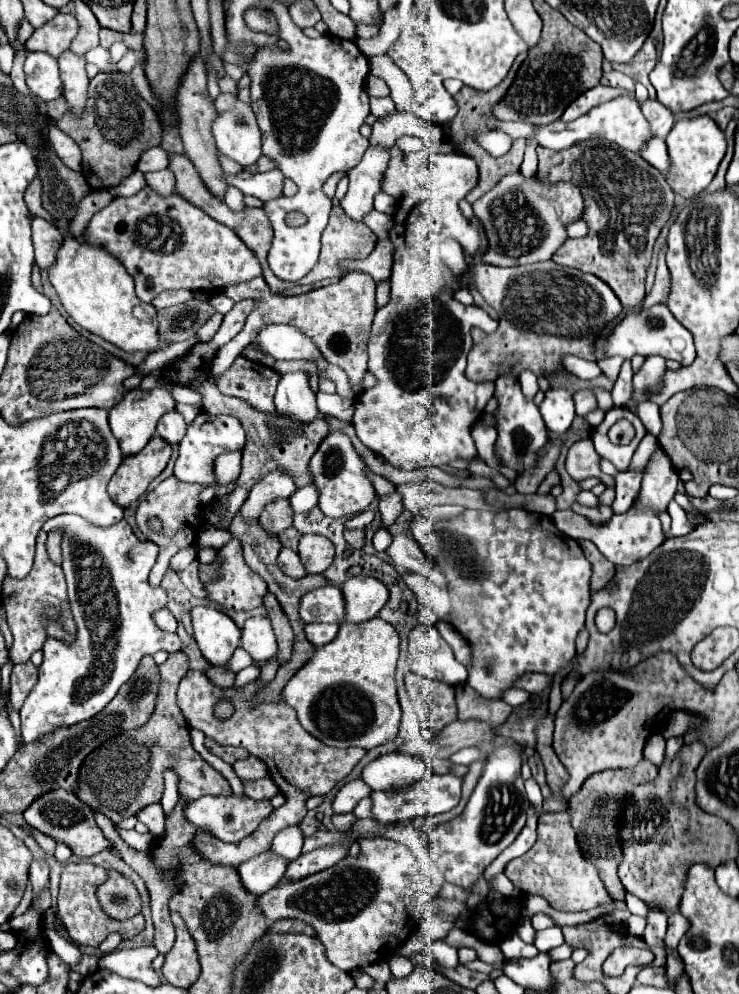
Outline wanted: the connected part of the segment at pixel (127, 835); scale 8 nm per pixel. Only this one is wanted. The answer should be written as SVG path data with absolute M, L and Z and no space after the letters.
M116 826L116 830L120 832L122 840L128 842L136 850L150 850L150 846L154 842L154 836L152 834L138 834L136 830L122 830L120 826Z

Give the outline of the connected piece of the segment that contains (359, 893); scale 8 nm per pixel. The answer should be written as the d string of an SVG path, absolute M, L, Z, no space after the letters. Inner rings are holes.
M386 838L358 842L362 850L356 858L346 856L336 866L302 880L284 878L256 900L256 908L268 922L294 918L310 924L326 946L328 960L344 972L386 962L398 954L398 948L422 920L426 902L438 896L444 882L434 860L432 864L418 862L404 844Z

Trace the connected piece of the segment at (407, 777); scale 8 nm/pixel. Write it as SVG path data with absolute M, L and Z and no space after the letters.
M392 752L372 760L362 770L362 780L372 790L400 790L422 780L426 772L426 764L420 758Z

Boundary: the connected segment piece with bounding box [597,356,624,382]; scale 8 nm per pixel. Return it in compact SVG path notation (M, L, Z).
M615 356L612 358L607 358L610 360L599 360L597 362L598 366L602 372L613 382L616 381L618 374L620 372L621 365L624 359L620 356Z

